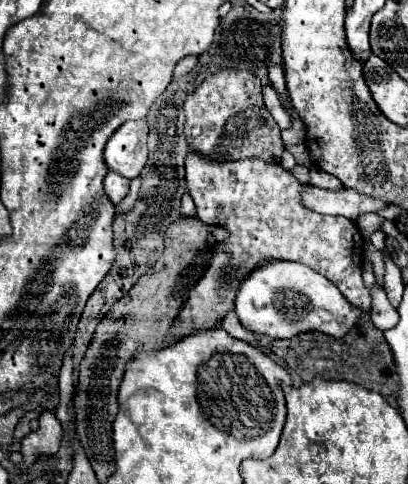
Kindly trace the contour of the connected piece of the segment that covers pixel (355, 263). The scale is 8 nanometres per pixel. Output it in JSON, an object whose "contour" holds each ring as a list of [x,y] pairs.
{"contour":[[[187,151],[185,157],[185,183],[187,189],[195,201],[197,207],[197,217],[203,219],[203,223],[219,223],[223,225],[231,235],[223,243],[219,243],[219,251],[215,253],[215,259],[211,259],[211,267],[207,269],[207,275],[191,289],[191,295],[181,309],[177,323],[169,331],[169,343],[195,331],[195,329],[207,329],[215,327],[229,309],[233,309],[233,299],[235,299],[235,287],[239,287],[239,279],[251,271],[251,267],[267,261],[267,259],[287,259],[287,261],[297,261],[303,265],[309,265],[317,273],[325,275],[331,283],[339,287],[343,297],[353,305],[359,307],[361,311],[369,311],[373,297],[371,289],[365,285],[361,277],[361,253],[363,253],[363,237],[355,221],[347,217],[325,217],[321,213],[311,211],[309,207],[303,205],[301,197],[307,185],[299,183],[295,175],[281,165],[271,165],[265,163],[259,157],[249,157],[249,159],[239,159],[239,161],[211,161],[209,157],[203,157],[197,151]]]}

